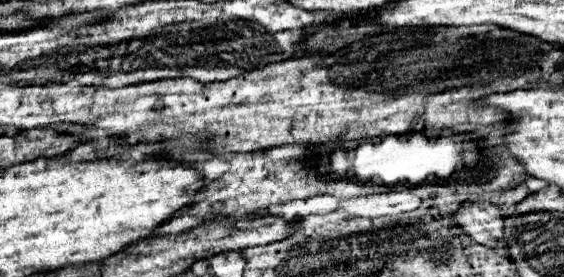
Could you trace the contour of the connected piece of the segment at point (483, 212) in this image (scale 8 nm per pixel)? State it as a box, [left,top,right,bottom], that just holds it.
[452,202,504,248]

